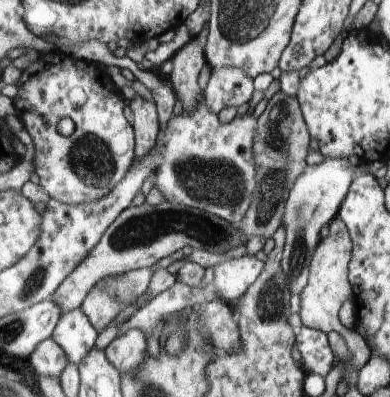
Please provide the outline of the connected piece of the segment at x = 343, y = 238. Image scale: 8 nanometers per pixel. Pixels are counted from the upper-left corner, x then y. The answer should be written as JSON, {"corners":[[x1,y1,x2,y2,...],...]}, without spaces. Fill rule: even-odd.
{"corners":[[333,219,329,223,327,236,317,243,316,254,312,259,312,270,309,276,309,285,305,287,304,294,300,299,300,316,302,325,315,328,323,333,335,331,345,341,345,347,349,352,351,364,357,369,363,367,370,356,370,347,361,334,354,328,345,327,341,323,341,307,353,299,355,285,353,279,348,275,349,262,351,261,352,240,348,227,341,219]]}

